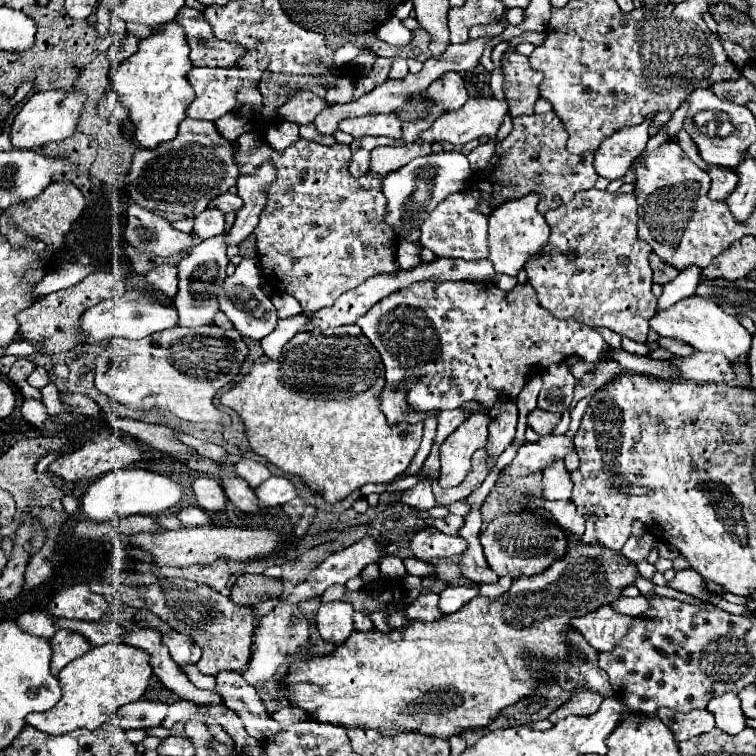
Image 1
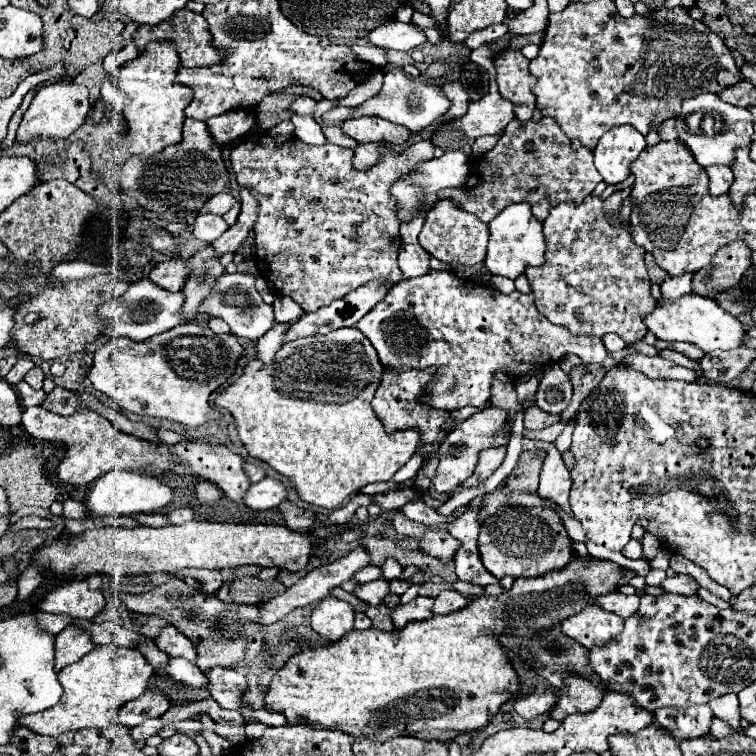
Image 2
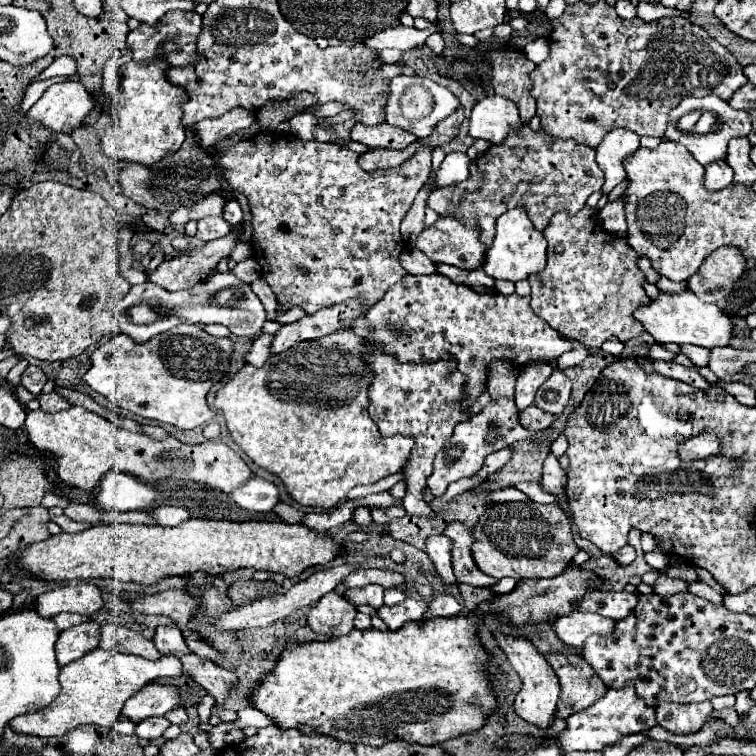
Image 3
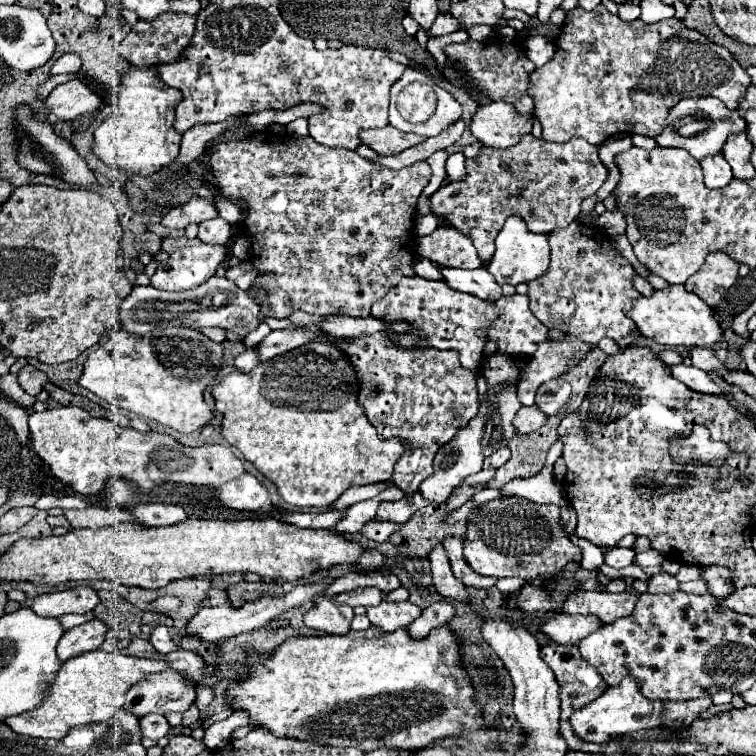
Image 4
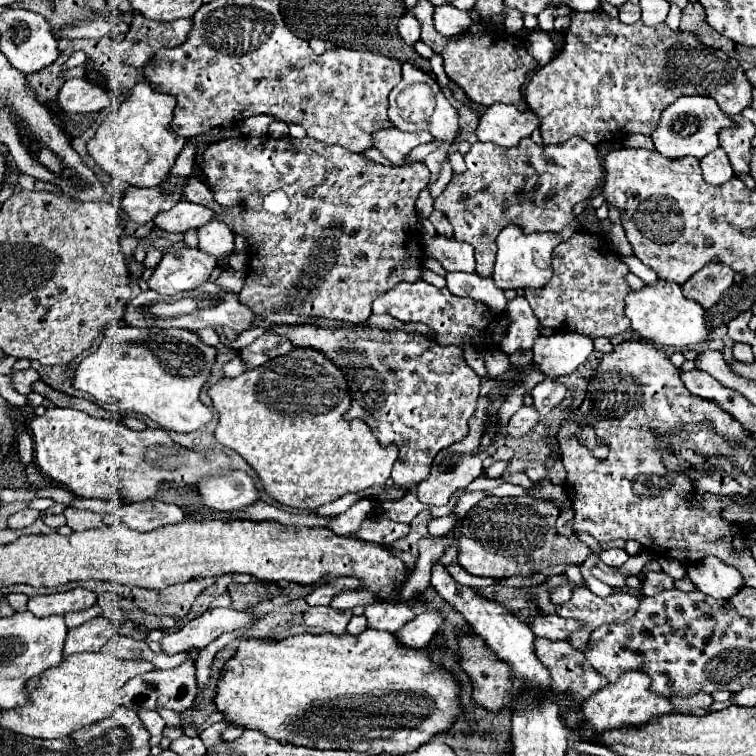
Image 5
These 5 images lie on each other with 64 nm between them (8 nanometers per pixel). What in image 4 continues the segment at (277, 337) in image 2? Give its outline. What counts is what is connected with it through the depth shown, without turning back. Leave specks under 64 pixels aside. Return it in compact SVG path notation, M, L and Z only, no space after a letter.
M248 348L246 352L242 352L242 354L234 360L234 364L232 364L232 368L234 368L234 370L240 370L240 372L248 372L248 370L252 370L252 368L256 368L256 366L258 366L256 348Z

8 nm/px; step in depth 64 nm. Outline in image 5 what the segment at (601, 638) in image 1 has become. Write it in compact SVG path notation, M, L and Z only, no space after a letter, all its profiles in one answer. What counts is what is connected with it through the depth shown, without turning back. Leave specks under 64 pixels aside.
M538 614L528 618L528 626L532 628L532 632L540 638L548 638L548 640L566 640L572 632L576 632L576 628L580 628L580 624L576 624L576 620L568 620L568 618L560 618L558 614Z

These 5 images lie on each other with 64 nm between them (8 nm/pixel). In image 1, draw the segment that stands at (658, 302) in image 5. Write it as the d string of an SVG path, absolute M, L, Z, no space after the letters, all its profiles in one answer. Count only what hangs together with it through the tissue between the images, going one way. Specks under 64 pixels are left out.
M688 296L684 300L678 300L674 306L666 308L666 310L658 310L650 318L650 328L654 332L658 332L658 336L662 336L662 338L682 340L700 352L722 352L734 364L736 378L742 382L748 382L748 386L750 386L752 374L750 374L750 368L746 362L746 354L750 352L752 334L738 322L736 316L726 314L712 300L700 298L700 296Z

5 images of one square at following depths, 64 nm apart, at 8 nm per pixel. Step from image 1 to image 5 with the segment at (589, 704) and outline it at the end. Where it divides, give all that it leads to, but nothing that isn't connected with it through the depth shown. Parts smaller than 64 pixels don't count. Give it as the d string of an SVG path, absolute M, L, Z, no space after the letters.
M536 638L534 652L536 652L538 660L550 670L552 690L554 692L562 692L562 690L572 692L572 696L578 704L588 700L588 696L592 696L592 692L598 692L600 688L604 688L604 684L608 684L608 680L604 680L602 674L598 674L594 668L590 668L584 654L576 652L568 642L552 642L552 640L544 640L544 638Z

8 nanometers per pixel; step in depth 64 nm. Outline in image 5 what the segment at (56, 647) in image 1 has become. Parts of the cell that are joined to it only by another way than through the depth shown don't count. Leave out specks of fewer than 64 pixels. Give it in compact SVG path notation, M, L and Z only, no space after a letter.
M98 616L68 632L64 656L80 654L80 652L100 652L114 636L116 636L116 628L112 626L112 622L104 616Z

